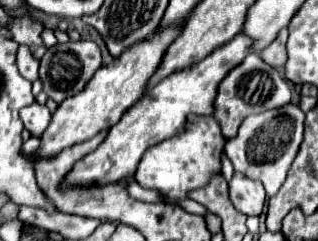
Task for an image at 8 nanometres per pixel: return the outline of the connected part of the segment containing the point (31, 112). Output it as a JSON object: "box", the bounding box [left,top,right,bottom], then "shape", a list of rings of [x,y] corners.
{"box":[19,103,51,137],"shape":[[[33,103],[33,105],[27,105],[19,111],[19,117],[23,121],[23,127],[33,135],[33,137],[41,137],[43,131],[49,127],[49,121],[51,121],[51,113],[45,105],[39,105],[39,103]]]}

